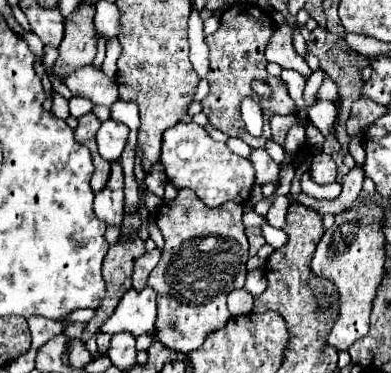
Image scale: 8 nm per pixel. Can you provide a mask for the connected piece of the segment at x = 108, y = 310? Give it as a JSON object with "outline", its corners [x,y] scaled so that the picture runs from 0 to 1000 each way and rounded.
{"outline":[[[335,627],[320,638],[315,654],[289,654],[263,697],[263,745],[274,761],[274,788],[248,826],[248,847],[223,869],[207,912],[223,917],[233,901],[253,890],[263,863],[294,836],[304,804],[315,788],[335,772],[335,735],[345,697],[371,681],[371,654],[355,643],[350,627]]]}

